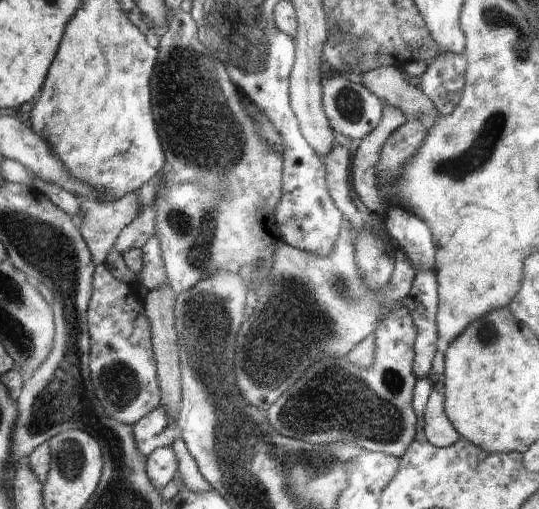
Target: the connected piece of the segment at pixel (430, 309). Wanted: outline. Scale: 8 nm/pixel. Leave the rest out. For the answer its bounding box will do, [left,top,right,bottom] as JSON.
[402,269,440,381]

